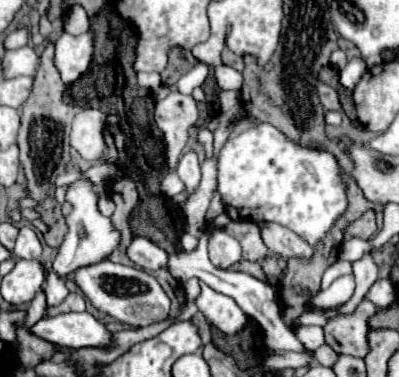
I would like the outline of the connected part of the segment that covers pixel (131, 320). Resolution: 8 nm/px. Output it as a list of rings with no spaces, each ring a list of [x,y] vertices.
[[[100,261],[94,265],[80,267],[74,273],[68,273],[66,279],[74,281],[98,311],[108,313],[116,321],[126,323],[134,329],[164,321],[170,315],[168,295],[164,293],[160,283],[144,269],[134,269],[112,261]]]

